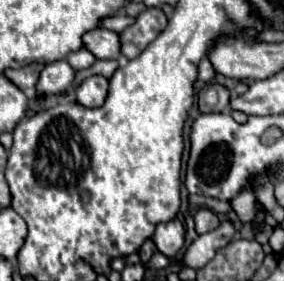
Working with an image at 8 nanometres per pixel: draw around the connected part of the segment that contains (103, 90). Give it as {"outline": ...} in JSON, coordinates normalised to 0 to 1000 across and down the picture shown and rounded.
{"outline":[[[310,274],[310,288],[289,288],[282,302],[268,302],[268,367],[331,388],[352,381],[380,338],[380,281],[373,274]]]}

